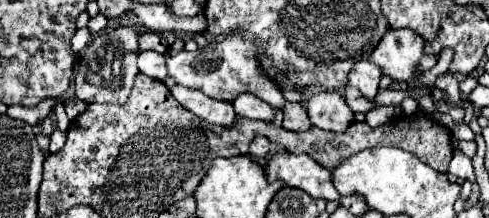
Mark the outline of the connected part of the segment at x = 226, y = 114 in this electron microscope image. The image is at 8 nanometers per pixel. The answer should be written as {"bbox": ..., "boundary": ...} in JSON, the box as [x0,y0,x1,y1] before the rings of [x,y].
{"bbox":[171,86,235,126],"boundary":[[[173,86],[171,94],[183,108],[187,108],[195,116],[199,116],[211,124],[229,126],[229,122],[235,120],[235,110],[233,110],[231,102],[215,100],[199,90],[191,90],[191,88],[183,88],[183,86]]]}

